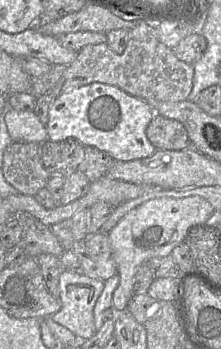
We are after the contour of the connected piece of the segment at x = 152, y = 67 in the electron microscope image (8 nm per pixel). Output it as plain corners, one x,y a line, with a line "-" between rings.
140,21
129,31
129,40
121,55
116,54
106,43
83,47
48,93
57,97
73,88
99,82
117,86
145,101
179,102
188,98
193,77
193,64
179,60
173,50
159,40
157,24

